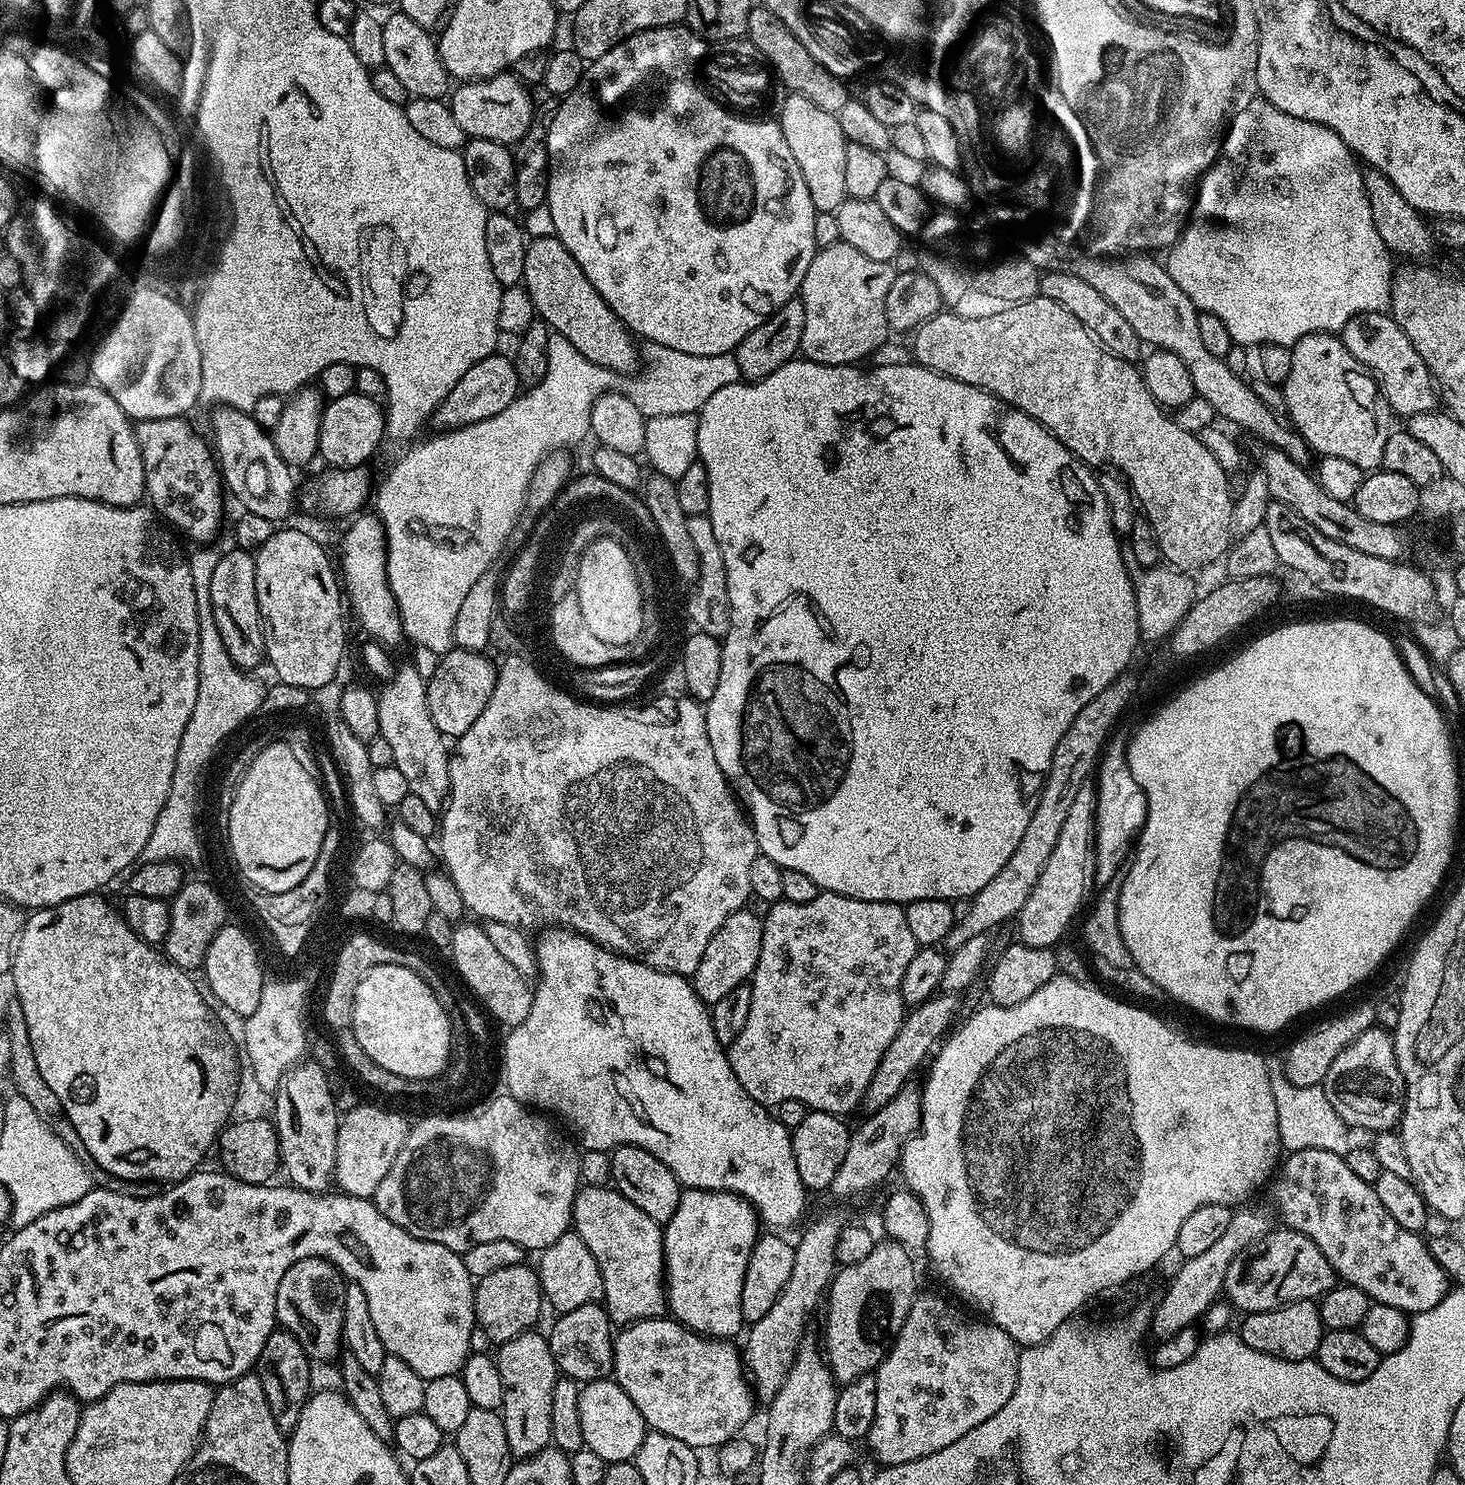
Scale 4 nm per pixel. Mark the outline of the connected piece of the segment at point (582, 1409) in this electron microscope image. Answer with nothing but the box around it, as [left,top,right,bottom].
[578,1379,646,1465]

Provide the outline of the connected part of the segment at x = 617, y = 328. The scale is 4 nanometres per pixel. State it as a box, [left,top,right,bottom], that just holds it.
[522,234,642,374]

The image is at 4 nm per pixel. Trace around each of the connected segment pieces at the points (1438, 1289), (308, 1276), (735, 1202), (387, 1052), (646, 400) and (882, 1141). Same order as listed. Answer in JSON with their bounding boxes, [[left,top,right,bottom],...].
[[1271,1150,1449,1314],[277,1256,346,1362],[663,1188,758,1337],[351,966,452,1080],[622,346,741,416],[830,1086,922,1200]]

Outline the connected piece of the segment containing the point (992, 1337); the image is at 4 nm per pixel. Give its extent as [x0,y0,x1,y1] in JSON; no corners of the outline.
[866,1291,1021,1465]

